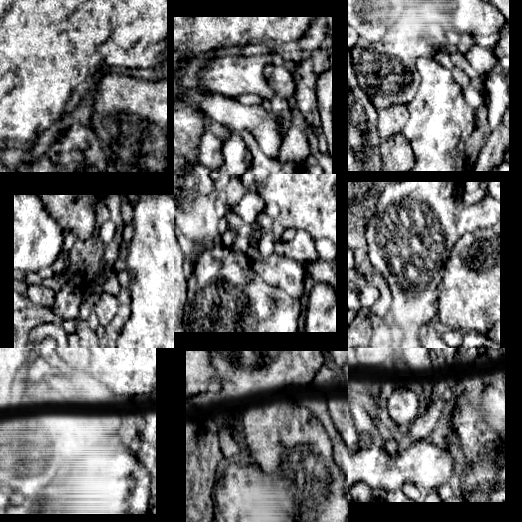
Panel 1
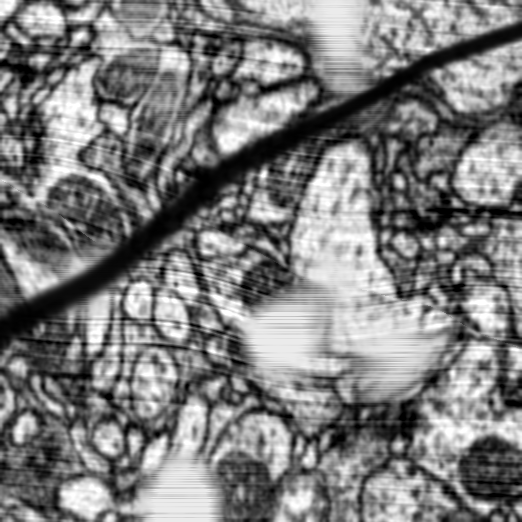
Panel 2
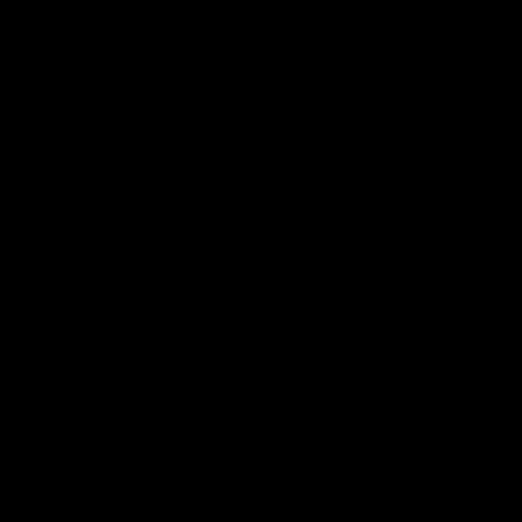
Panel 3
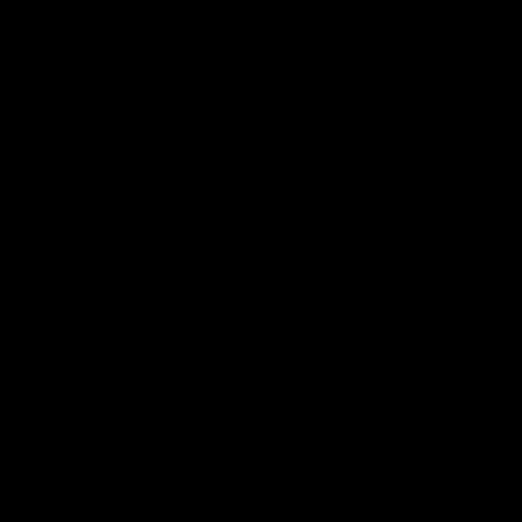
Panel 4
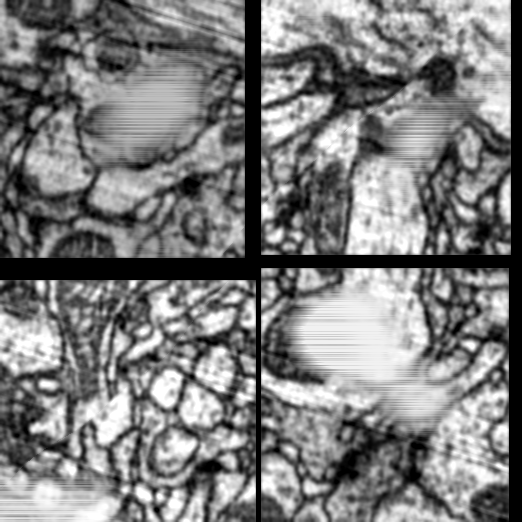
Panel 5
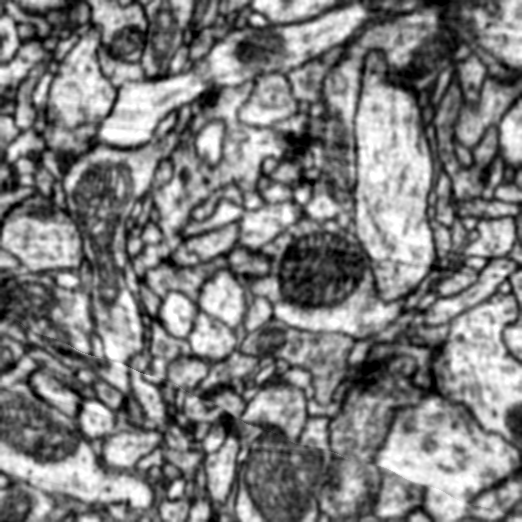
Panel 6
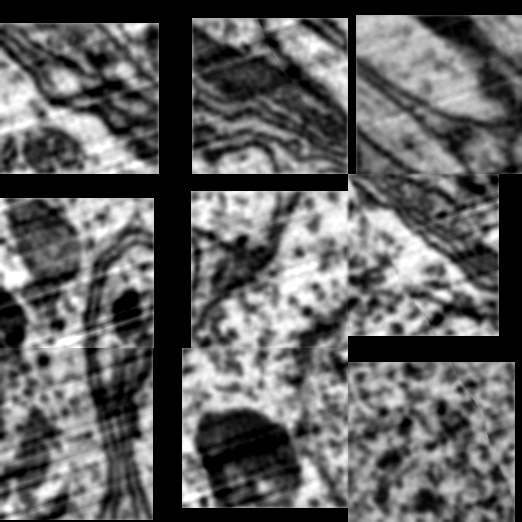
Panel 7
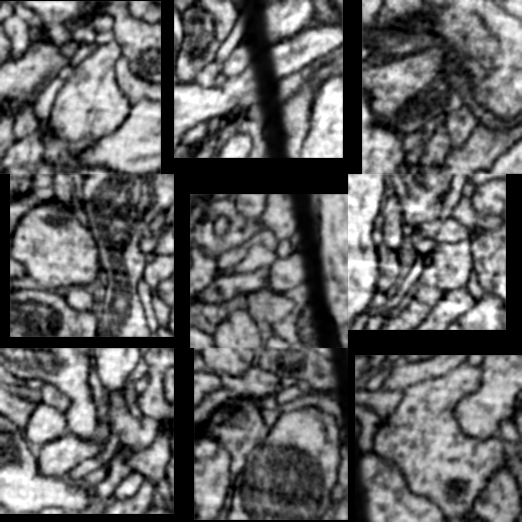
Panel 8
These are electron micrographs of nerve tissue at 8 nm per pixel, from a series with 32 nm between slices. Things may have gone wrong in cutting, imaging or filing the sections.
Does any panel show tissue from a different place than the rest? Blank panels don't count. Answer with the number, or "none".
7

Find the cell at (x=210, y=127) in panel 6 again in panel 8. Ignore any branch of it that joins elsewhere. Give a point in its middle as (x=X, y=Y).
(x=250, y=200)

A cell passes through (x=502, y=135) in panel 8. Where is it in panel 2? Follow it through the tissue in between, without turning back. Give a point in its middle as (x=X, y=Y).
(x=437, y=153)

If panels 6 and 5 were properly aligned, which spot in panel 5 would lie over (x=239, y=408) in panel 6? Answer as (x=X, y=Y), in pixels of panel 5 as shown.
(x=235, y=486)

